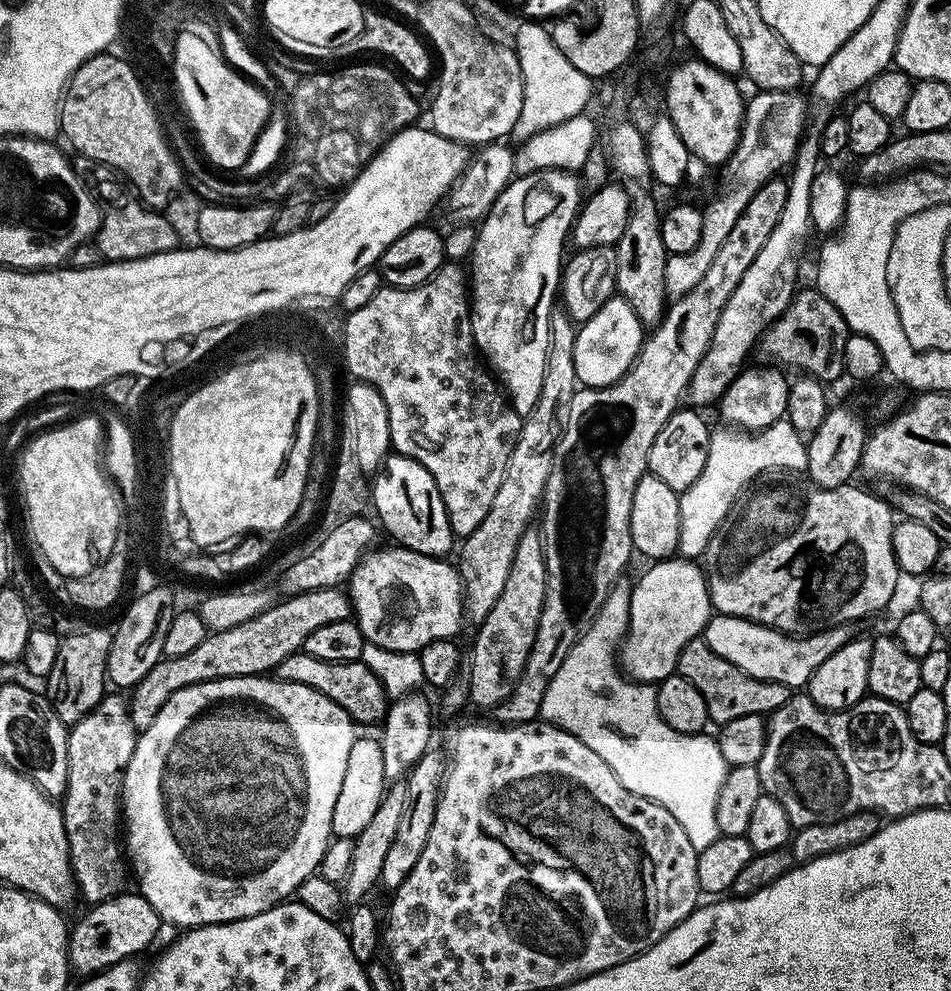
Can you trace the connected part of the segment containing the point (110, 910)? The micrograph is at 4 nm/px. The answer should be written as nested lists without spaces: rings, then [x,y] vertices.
[[[125,890],[119,896],[91,905],[87,911],[76,925],[71,925],[68,934],[68,962],[75,971],[77,968],[84,972],[80,974],[95,974],[123,960],[136,958],[139,952],[151,946],[152,939],[162,929],[154,906],[136,890]]]

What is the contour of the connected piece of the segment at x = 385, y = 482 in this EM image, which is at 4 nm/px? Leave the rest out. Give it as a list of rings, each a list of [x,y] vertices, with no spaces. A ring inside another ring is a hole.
[[[389,454],[371,481],[370,504],[373,509],[376,507],[382,528],[382,523],[384,523],[385,530],[396,539],[393,541],[399,547],[409,548],[423,556],[444,558],[449,555],[447,552],[452,548],[454,533],[450,526],[450,518],[446,514],[446,506],[442,502],[442,494],[438,494],[438,486],[434,482],[434,478],[430,478],[430,474],[416,460],[411,460],[408,456]]]

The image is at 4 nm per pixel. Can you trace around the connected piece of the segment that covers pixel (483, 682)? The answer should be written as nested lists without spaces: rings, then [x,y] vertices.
[[[529,530],[522,534],[518,550],[514,550],[514,562],[506,577],[506,586],[494,610],[475,629],[476,641],[472,644],[472,661],[467,661],[470,674],[469,701],[480,708],[495,709],[512,693],[512,687],[520,681],[526,658],[534,646],[538,622],[542,618],[542,606],[546,598],[546,562],[541,533]]]

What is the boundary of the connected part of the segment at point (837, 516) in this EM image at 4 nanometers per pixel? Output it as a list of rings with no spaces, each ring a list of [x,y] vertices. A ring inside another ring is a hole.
[[[783,470],[756,477],[732,504],[718,530],[714,530],[702,557],[713,609],[719,615],[746,618],[795,637],[848,626],[853,623],[851,620],[882,611],[891,602],[896,583],[902,580],[892,545],[894,508],[889,501],[887,504],[852,487],[819,488],[803,475]],[[748,516],[768,516],[768,520],[748,524]]]

